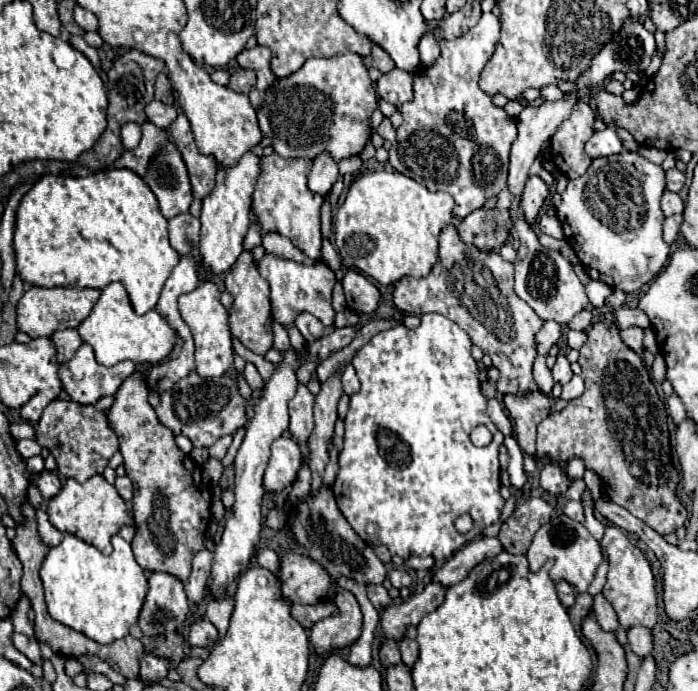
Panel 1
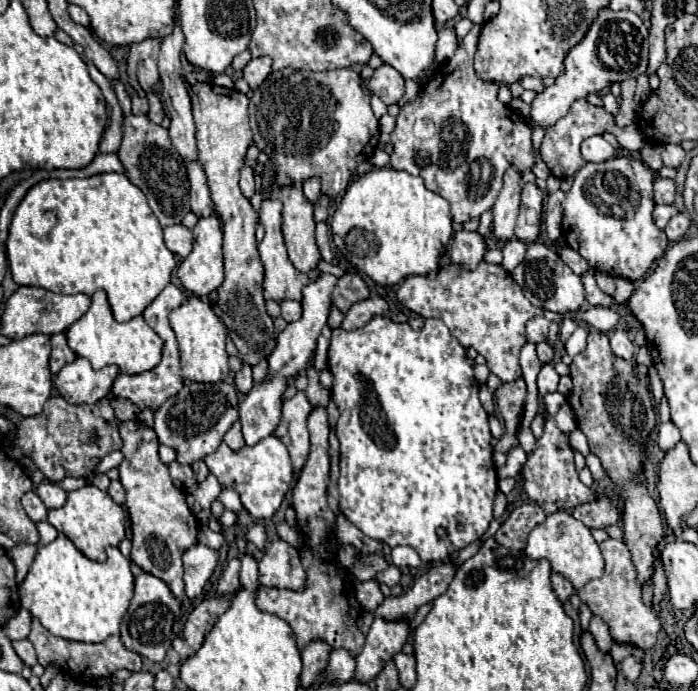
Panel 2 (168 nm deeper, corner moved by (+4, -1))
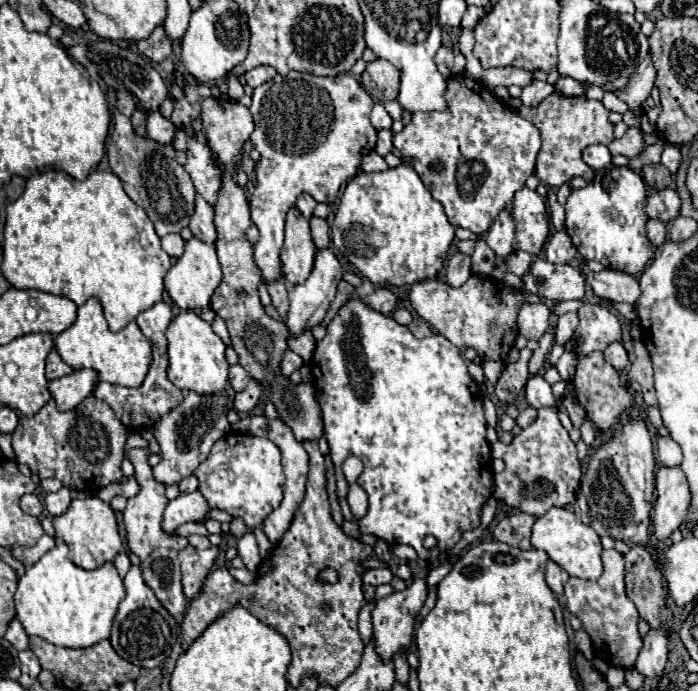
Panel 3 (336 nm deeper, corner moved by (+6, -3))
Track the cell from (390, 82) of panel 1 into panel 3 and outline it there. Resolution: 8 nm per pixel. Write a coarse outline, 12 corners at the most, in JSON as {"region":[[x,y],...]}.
{"region":[[378,58],[366,66],[362,86],[376,102],[396,100],[400,72]]}

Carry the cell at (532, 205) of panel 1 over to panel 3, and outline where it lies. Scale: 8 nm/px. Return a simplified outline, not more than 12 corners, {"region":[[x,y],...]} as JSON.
{"region":[[514,194],[514,250],[538,256],[548,236],[544,198]]}

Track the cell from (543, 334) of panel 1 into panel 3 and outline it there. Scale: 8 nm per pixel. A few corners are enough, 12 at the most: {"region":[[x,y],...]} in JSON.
{"region":[[544,302],[524,304],[518,332],[540,340],[548,328],[550,310]]}

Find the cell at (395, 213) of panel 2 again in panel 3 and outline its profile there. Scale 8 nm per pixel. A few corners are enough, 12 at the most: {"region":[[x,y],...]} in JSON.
{"region":[[416,170],[356,174],[330,230],[380,286],[434,278],[454,240]]}

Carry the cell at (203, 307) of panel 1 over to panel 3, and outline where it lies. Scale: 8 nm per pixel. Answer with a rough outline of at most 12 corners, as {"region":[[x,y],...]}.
{"region":[[192,310],[166,328],[168,378],[180,390],[222,392],[224,342]]}

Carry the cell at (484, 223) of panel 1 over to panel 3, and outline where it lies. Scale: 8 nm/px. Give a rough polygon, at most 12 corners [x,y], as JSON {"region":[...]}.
{"region":[[456,252],[446,266],[446,282],[454,288],[472,276],[470,256]]}

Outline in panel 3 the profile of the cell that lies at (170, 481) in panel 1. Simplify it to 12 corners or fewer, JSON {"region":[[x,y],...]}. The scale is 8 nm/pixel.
{"region":[[132,448],[140,492],[124,510],[128,548],[146,584],[178,616],[186,610],[180,550],[188,538],[168,534],[164,484],[148,448]]}

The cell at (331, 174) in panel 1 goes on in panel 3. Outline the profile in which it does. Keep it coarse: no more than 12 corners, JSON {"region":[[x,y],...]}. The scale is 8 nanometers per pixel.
{"region":[[300,194],[298,208],[306,218],[312,216],[316,200],[310,194]]}

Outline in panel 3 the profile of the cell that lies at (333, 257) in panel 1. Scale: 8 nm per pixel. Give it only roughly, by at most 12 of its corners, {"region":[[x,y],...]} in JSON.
{"region":[[312,218],[312,240],[318,250],[330,246],[328,222]]}

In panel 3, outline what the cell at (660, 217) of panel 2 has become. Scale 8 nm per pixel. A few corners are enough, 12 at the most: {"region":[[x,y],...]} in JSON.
{"region":[[648,220],[648,238],[654,246],[666,242],[666,222]]}

